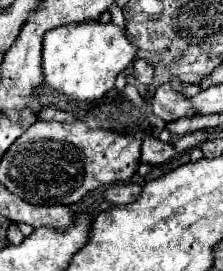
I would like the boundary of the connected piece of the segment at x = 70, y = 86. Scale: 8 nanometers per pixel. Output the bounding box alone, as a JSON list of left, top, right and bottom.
[42,22,138,100]

